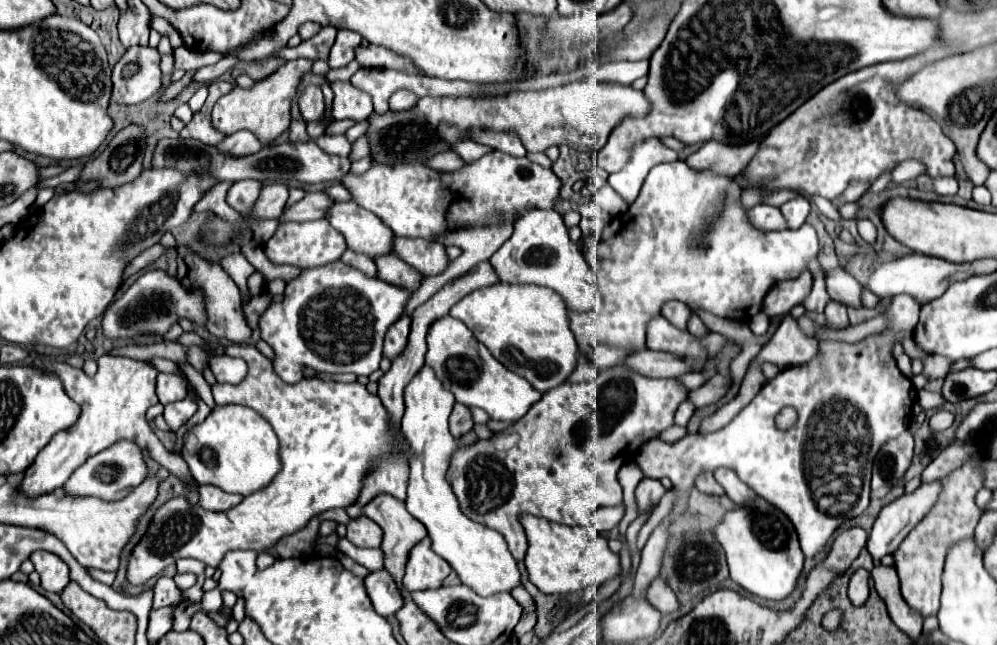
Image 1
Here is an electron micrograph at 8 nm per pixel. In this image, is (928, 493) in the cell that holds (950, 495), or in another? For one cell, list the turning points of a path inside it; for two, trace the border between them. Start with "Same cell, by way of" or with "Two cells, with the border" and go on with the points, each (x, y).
Two cells, with the border (893, 555), (893, 552), (903, 543), (909, 532), (935, 507), (942, 490), (940, 480)

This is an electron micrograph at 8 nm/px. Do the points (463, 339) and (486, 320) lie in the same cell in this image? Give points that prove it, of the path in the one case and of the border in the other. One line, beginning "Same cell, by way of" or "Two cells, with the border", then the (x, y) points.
Two cells, with the border (449, 315), (466, 324), (467, 328), (475, 335), (475, 338), (481, 344), (484, 344), (507, 370), (526, 378), (527, 382), (532, 386)

